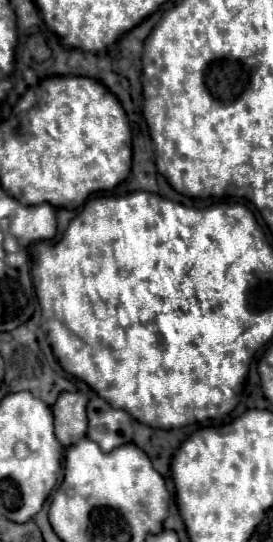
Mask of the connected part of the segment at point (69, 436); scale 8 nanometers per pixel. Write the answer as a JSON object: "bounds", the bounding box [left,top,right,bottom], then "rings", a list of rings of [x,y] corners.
{"bounds":[52,392,86,448],"rings":[[[62,392],[52,406],[54,434],[64,448],[72,446],[86,434],[86,396],[80,392]]]}

